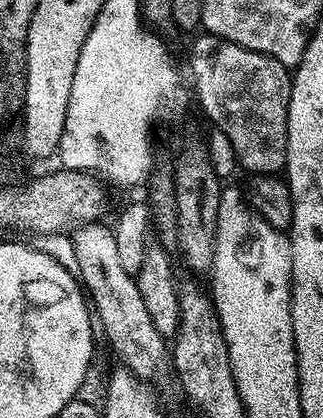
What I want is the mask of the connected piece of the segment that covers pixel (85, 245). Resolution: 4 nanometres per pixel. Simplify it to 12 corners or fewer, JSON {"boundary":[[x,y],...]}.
{"boundary":[[113,228],[73,230],[73,268],[111,351],[143,379],[168,345]]}

